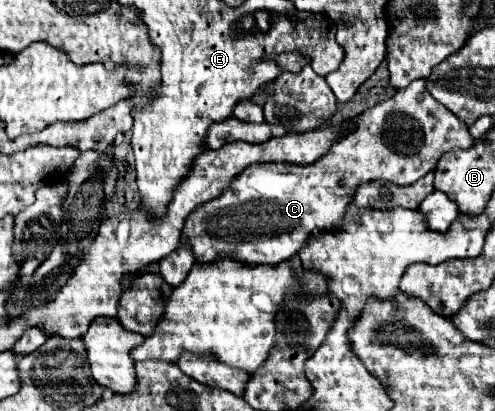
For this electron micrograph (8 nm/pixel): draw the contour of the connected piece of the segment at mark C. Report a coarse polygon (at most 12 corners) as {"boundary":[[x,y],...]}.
{"boundary":[[413,81],[309,165],[255,163],[181,229],[277,265],[359,185],[411,185],[469,127]]}

